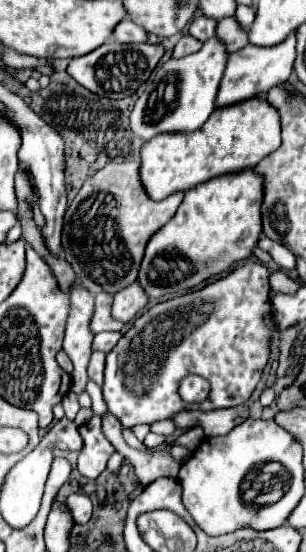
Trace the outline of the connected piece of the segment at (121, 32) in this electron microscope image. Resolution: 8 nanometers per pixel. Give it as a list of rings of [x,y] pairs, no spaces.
[[[126,17],[124,21],[118,23],[118,29],[114,29],[114,39],[122,41],[122,43],[146,43],[148,33],[146,33],[146,29],[142,29],[140,25],[136,25],[134,21],[130,21]]]

